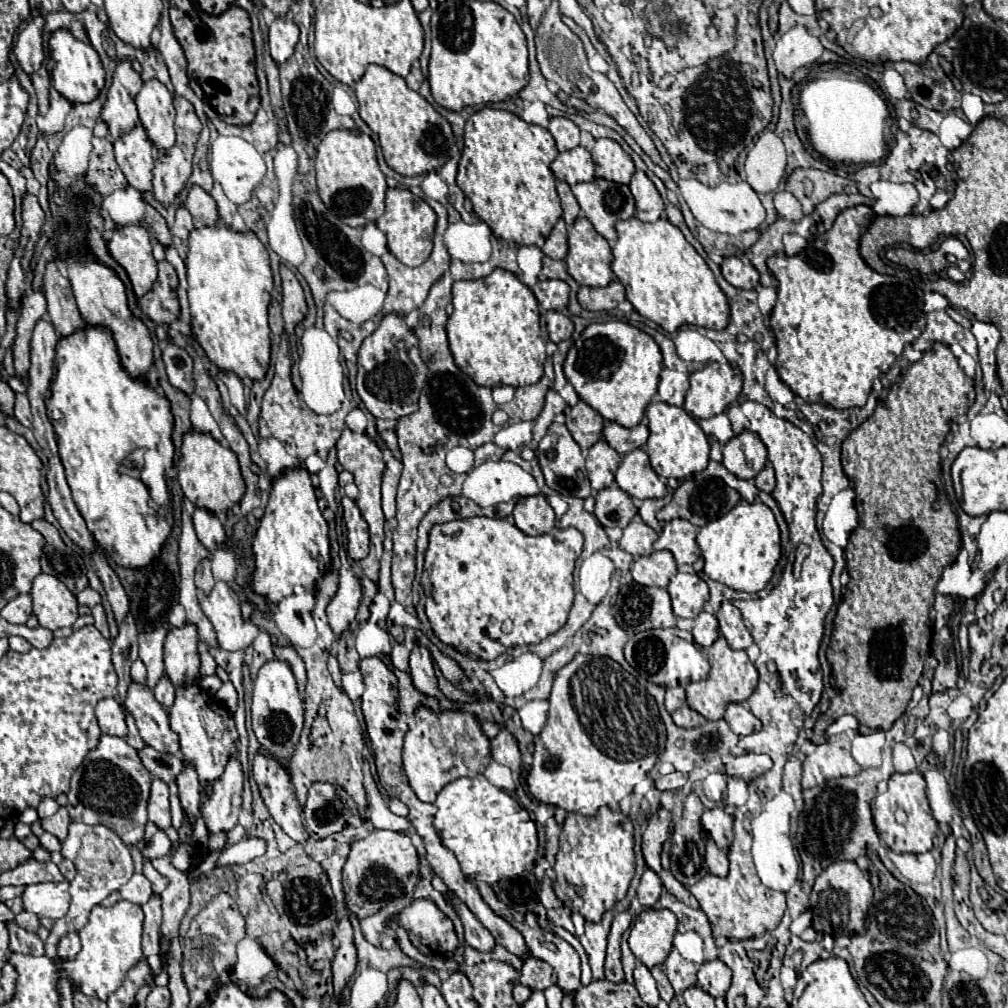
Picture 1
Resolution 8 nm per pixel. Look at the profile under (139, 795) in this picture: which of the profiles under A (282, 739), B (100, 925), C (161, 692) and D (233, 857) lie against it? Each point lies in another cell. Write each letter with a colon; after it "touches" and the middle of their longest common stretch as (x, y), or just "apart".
A: apart
B: apart
C: apart
D: apart

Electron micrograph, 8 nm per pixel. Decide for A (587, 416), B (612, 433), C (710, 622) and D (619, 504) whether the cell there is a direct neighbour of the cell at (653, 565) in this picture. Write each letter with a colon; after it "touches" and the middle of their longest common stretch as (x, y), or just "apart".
A: apart
B: apart
C: apart
D: apart

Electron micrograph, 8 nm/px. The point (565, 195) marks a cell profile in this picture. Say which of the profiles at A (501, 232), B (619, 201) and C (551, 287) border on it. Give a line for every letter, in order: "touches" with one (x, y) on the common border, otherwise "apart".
A: touches (559, 199)
B: touches (576, 199)
C: apart

